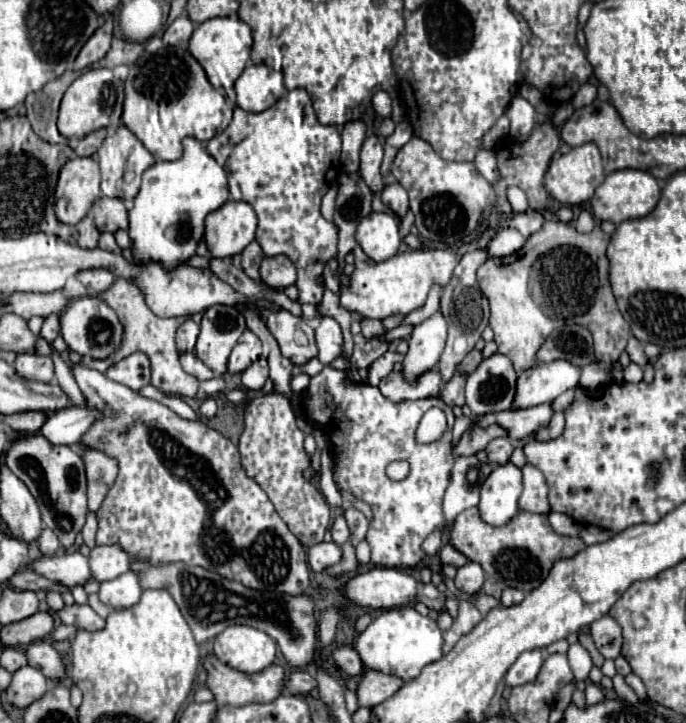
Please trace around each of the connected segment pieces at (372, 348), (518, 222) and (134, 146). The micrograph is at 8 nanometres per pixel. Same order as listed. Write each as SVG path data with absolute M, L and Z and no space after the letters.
M401 325L401 327L395 327L394 329L386 331L379 337L374 337L367 340L360 332L357 335L353 335L354 350L350 358L350 362L356 369L367 368L375 359L378 359L389 348L389 344L393 339L407 339L411 335L411 329L409 325Z
M527 209L525 213L519 213L515 215L513 219L509 221L501 221L497 229L501 229L503 225L515 225L515 229L519 229L519 233L523 233L525 237L537 233L545 223L545 215L541 211L535 211L535 209Z
M119 125L113 135L109 135L97 151L97 159L101 165L101 191L105 197L133 199L141 185L141 175L147 167L155 163L153 155L143 147L143 143L125 127Z

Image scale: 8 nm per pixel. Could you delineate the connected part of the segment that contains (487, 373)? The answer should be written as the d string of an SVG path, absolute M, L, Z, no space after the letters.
M495 353L489 359L483 359L469 375L465 387L467 405L473 415L511 409L515 399L515 383L517 373L513 363L505 355Z

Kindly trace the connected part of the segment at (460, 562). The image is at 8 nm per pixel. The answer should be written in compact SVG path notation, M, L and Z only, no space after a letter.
M447 543L441 549L439 557L441 557L441 563L449 563L449 565L455 565L455 567L463 567L467 563L467 557L463 553L459 553L451 543Z

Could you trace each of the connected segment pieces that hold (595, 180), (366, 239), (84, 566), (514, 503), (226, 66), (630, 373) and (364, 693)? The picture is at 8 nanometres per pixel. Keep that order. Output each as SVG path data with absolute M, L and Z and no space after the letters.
M583 143L579 147L573 147L569 153L559 155L551 161L547 173L545 173L545 189L563 205L581 205L587 203L595 189L603 183L603 161L599 155L599 149L595 143Z
M371 213L359 223L357 243L373 261L391 259L401 247L399 225L389 213Z
M79 551L65 553L65 555L53 555L53 557L39 557L31 561L31 565L27 565L25 569L33 569L35 573L51 581L59 581L67 587L85 585L91 579L89 561Z
M513 463L499 465L491 471L481 489L479 511L489 525L507 525L521 509L519 495L523 491L523 473Z
M235 14L231 17L215 17L215 19L201 23L191 35L189 51L201 63L201 67L205 69L211 85L215 89L223 91L225 99L229 103L235 103L233 83L237 81L237 77L243 73L243 69L250 62L251 45L253 45L251 27L243 21L239 21L239 17Z
M629 363L625 367L625 371L623 371L623 377L627 381L631 381L631 383L639 383L643 379L643 371L641 371L641 367L637 363Z
M365 671L361 675L359 687L357 687L357 697L359 697L359 705L363 707L375 707L383 701L387 701L389 697L393 697L401 687L403 687L403 679L399 677L391 677L379 671Z

